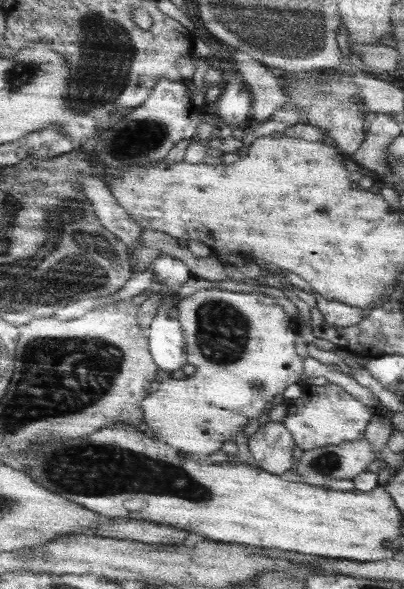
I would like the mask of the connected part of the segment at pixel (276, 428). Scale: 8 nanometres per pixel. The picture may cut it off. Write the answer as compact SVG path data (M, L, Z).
M266 422L262 428L248 438L248 450L262 470L282 476L292 470L294 458L294 434L288 430L284 422Z

